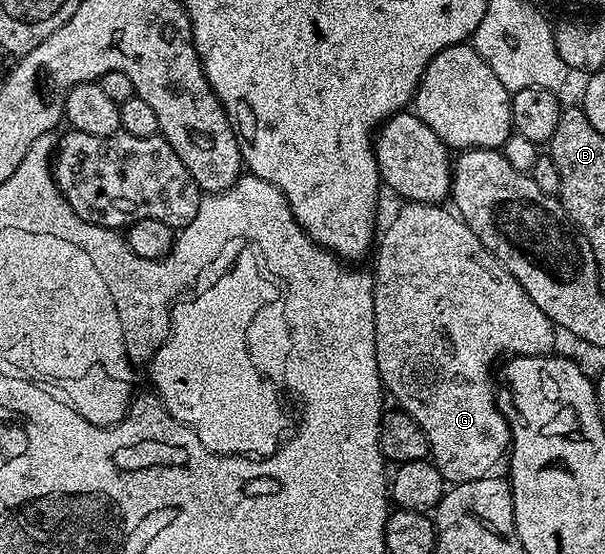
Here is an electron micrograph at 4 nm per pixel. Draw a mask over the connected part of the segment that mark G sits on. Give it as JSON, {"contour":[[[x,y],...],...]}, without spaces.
{"contour":[[[405,202],[402,208],[393,216],[393,221],[385,228],[385,233],[380,233],[375,244],[375,256],[377,252],[377,265],[371,268],[373,275],[373,301],[375,302],[375,358],[379,366],[381,382],[386,393],[389,392],[397,399],[396,407],[415,418],[427,434],[429,443],[429,456],[434,466],[443,474],[443,478],[450,485],[463,482],[475,482],[479,478],[490,475],[497,463],[502,463],[509,447],[509,423],[505,421],[498,401],[495,399],[495,365],[502,358],[514,356],[543,356],[554,351],[553,343],[559,337],[558,329],[549,321],[547,314],[531,302],[527,290],[519,286],[519,282],[509,271],[501,265],[495,257],[475,238],[473,231],[467,227],[456,211],[450,210],[441,204],[414,204]]]}

